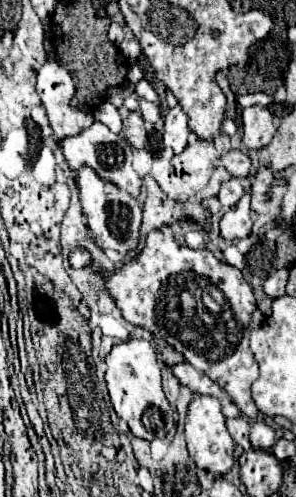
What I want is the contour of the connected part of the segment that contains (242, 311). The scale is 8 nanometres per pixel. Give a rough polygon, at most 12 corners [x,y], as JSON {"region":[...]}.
{"region":[[151,230],[105,276],[127,322],[257,416],[241,270]]}

